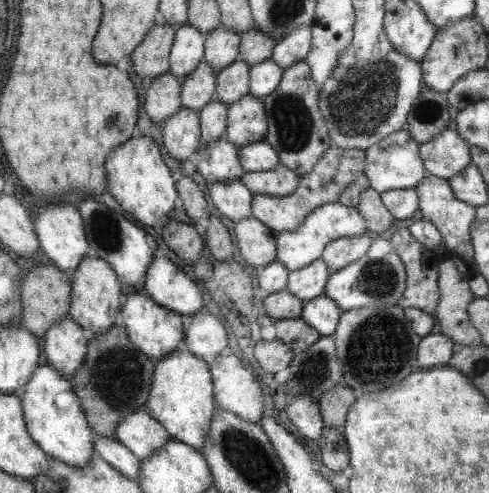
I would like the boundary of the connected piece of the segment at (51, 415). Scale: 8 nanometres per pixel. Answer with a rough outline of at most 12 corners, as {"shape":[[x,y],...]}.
{"shape":[[40,365],[19,396],[50,459],[82,467],[90,429],[70,383]]}

